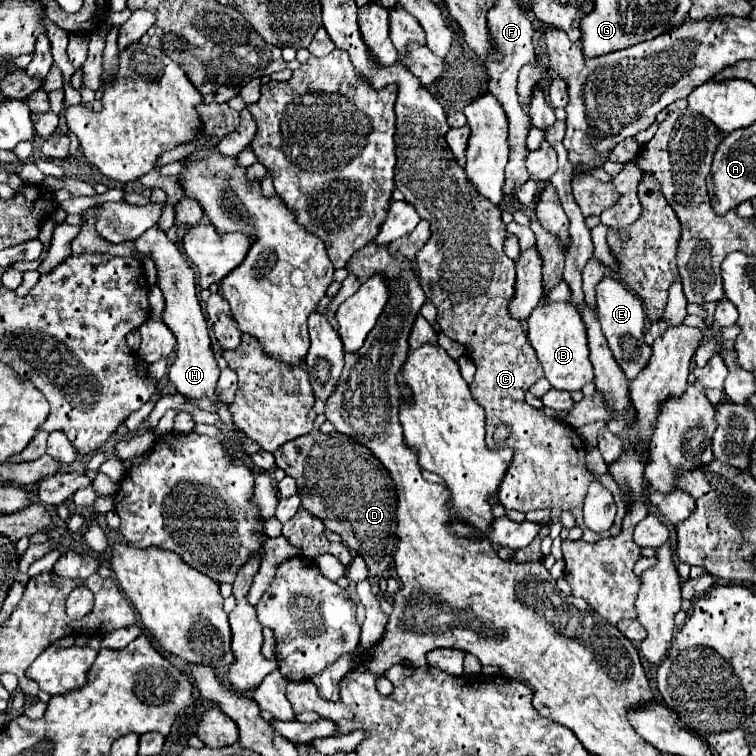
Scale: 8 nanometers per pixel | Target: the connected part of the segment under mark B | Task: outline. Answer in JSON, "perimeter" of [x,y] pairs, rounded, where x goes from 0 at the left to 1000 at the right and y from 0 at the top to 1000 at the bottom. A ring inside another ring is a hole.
{"perimeter":[[[746,398],[730,403],[712,403],[696,425],[698,451],[709,462],[709,472],[720,485],[720,499],[730,507],[733,515],[746,517],[767,517],[775,507],[783,504],[783,480],[778,475],[778,454],[775,454],[775,433],[767,422],[765,409]]]}

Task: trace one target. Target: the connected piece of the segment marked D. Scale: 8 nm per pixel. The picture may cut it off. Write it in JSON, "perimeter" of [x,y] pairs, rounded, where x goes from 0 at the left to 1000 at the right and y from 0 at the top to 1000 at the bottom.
{"perimeter":[[[413,567],[407,575],[386,581],[362,597],[365,615],[389,631],[399,671],[429,689],[431,700],[447,705],[452,718],[484,739],[489,763],[505,761],[524,726],[524,644],[503,607],[471,589],[447,570],[426,573]]]}

